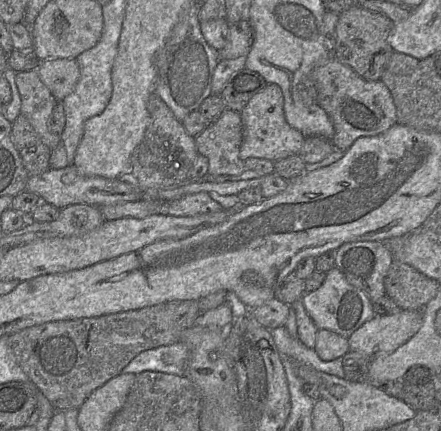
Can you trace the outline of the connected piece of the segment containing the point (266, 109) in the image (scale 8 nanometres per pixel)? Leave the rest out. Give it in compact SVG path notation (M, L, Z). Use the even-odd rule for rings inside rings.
M267 84L239 112L243 127L243 139L239 152L241 160L255 157L275 162L291 155L299 155L306 137L287 123L283 105L281 88L276 84Z

